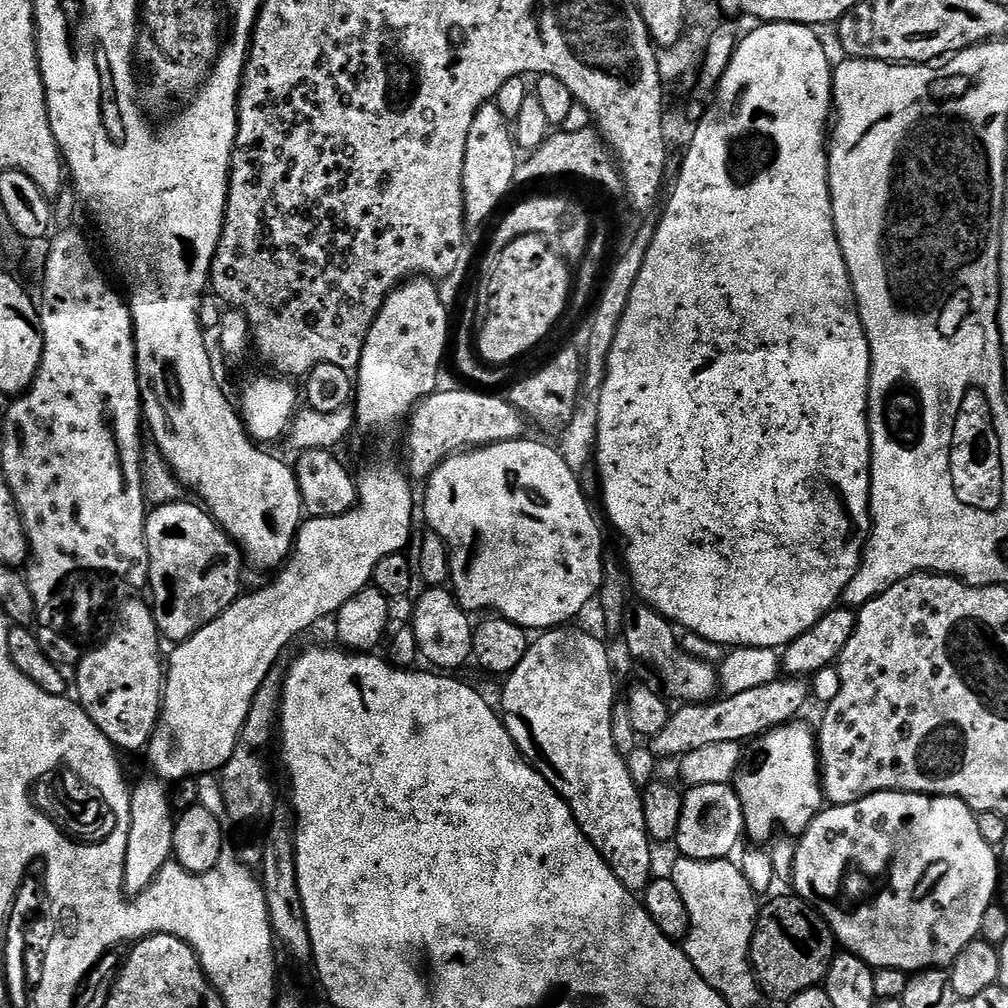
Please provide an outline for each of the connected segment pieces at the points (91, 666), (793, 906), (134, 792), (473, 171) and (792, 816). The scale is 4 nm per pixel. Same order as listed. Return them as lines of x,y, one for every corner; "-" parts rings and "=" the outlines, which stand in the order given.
128,600
120,608
120,625
105,638
104,644
97,643
91,650
85,652
78,664
75,665
76,680
74,676
74,696
81,708
87,716
92,719
94,726
98,726
98,730
102,730
102,734
106,734
106,738
110,738
110,742
115,744
117,749
128,752
136,752
147,749
148,741
152,738
152,732
155,730
160,718
160,709
162,707
162,697
164,694
164,678
166,675
165,669
162,667
162,656
160,660
160,644
162,645
162,637
160,631
156,628
156,623
152,617
151,607
147,603
144,604
140,600
=
795,894
776,896
757,914
753,932
751,961
760,990
769,1000
787,1002
824,983
832,960
838,954
838,941
820,912
=
140,784
131,789
130,818
128,819
128,841
124,859
124,890
129,897
138,895
154,882
154,878
173,859
174,819
173,801
167,784
=
495,102
483,104
470,126
470,138
466,138
466,162
462,190
464,191
464,218
469,225
480,224
492,216
492,211
504,200
504,195
514,188
514,170
518,163
517,145
514,143
514,132
510,121
502,114
=
801,722
779,724
763,736
751,741
749,750
743,757
740,768
734,777
734,787
742,802
744,831
752,842
764,842
775,834
776,828
785,828
793,838
804,835
810,822
825,807
824,791
820,789
820,754
816,747
817,733
812,732

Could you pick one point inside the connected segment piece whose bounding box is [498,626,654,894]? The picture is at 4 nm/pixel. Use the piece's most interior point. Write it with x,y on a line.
557,704

